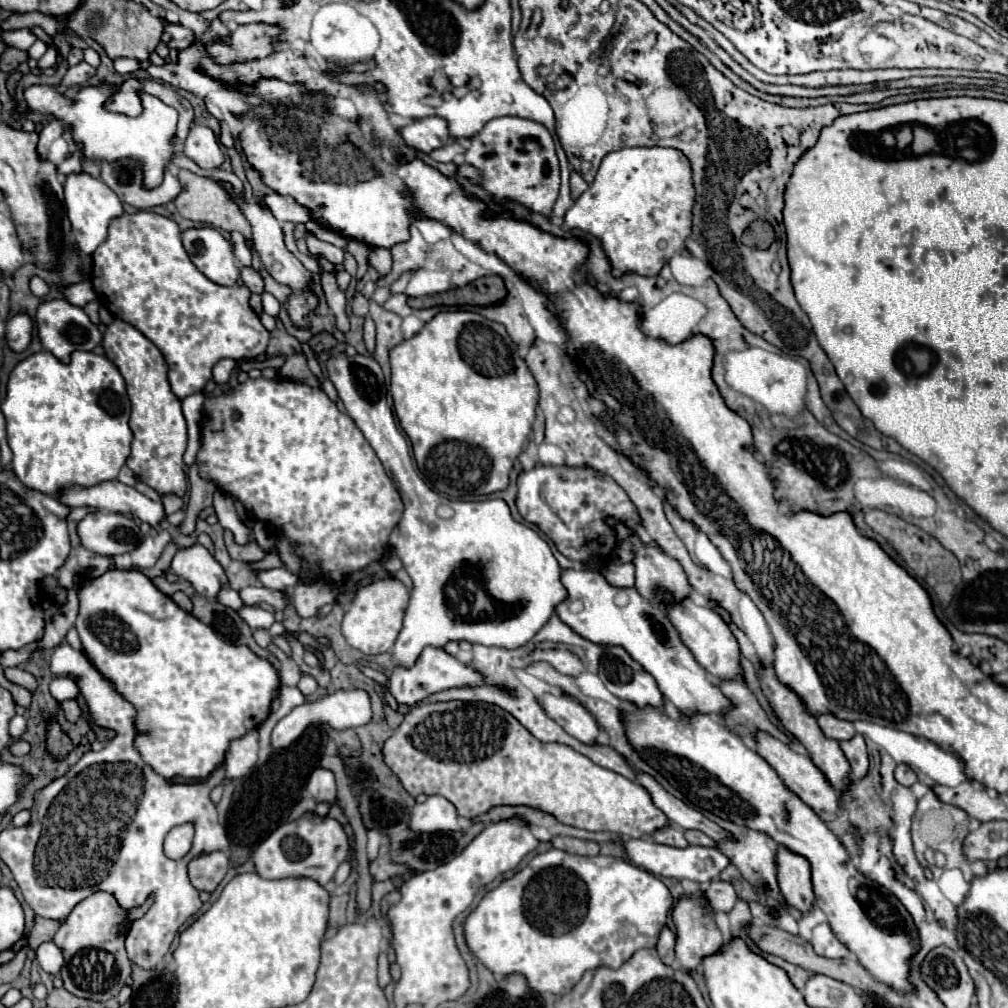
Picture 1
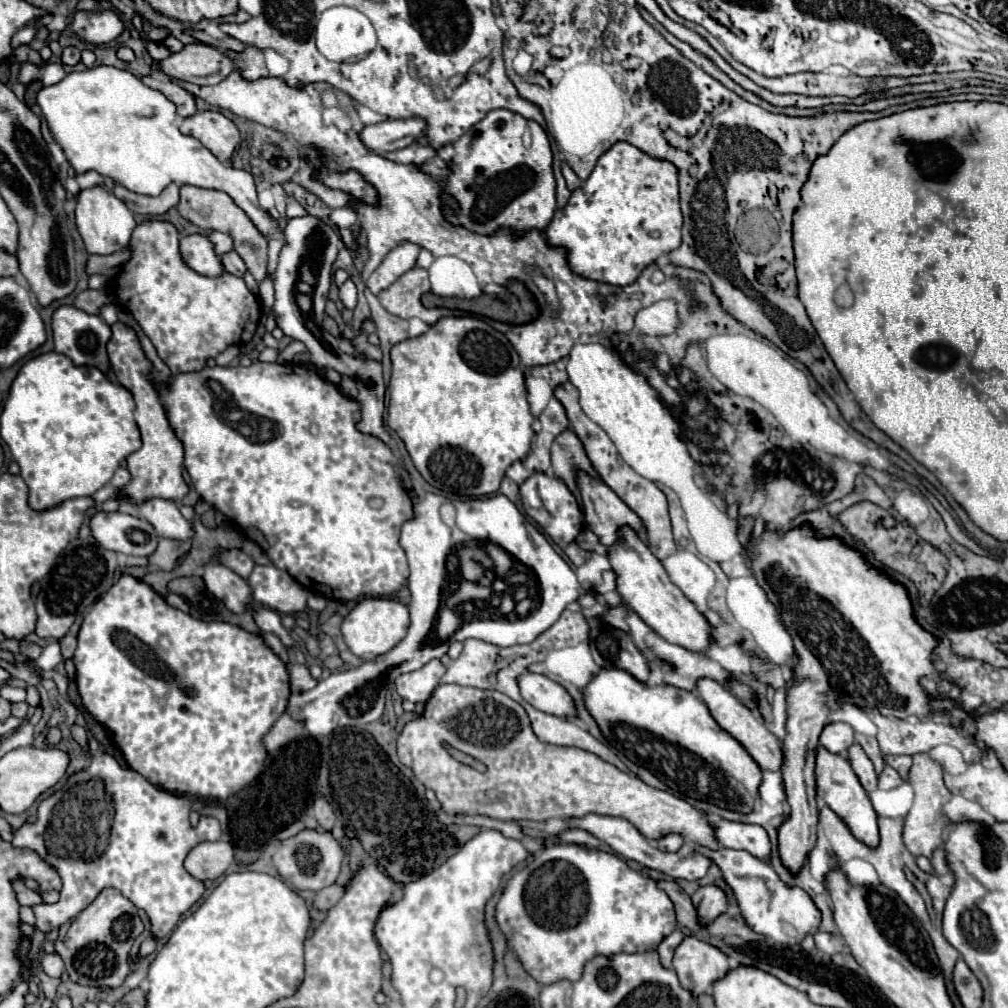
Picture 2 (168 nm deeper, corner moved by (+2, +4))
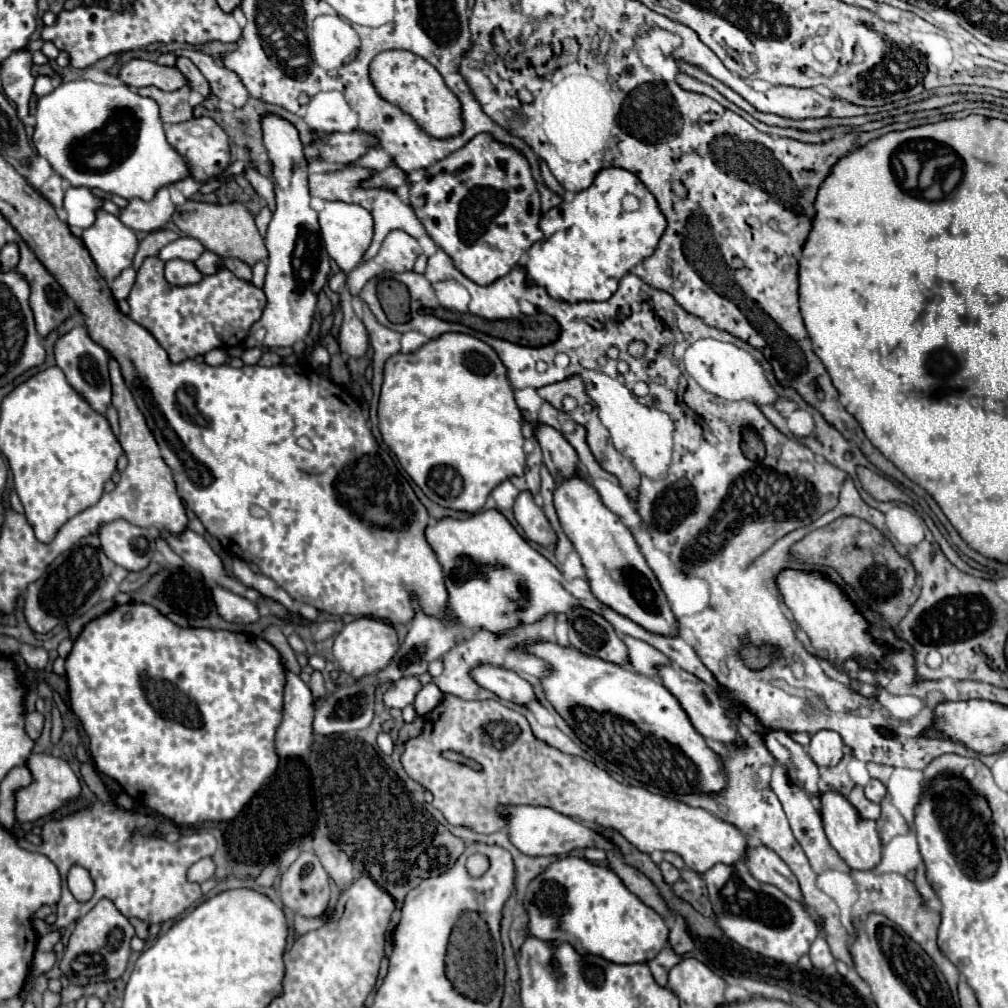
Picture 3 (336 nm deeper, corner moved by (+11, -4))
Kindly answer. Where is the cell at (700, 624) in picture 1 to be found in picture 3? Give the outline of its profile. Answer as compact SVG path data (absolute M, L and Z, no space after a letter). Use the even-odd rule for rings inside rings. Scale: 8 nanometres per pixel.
M586 477L560 481L554 491L554 503L566 535L582 557L582 563L588 571L590 589L596 599L654 635L676 637L678 621L660 589L658 579L640 553L630 529L618 515L604 507L598 491L590 485L590 481Z

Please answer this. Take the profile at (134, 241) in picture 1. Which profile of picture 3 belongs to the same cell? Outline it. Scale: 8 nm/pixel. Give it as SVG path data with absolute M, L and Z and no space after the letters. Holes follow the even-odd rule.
M160 257L144 259L126 301L130 305L130 319L154 335L172 363L182 363L186 359L206 355L212 349L242 343L266 305L262 289L236 279L224 267L216 275L204 277L198 285L170 285L164 279L164 263Z

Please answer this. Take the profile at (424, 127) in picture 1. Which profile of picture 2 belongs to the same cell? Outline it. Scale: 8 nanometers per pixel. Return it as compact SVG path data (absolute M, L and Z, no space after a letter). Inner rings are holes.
M385 119L375 125L365 125L359 133L359 139L363 145L375 153L387 153L403 149L417 139L421 139L421 121L409 119L409 121L397 121L397 119Z

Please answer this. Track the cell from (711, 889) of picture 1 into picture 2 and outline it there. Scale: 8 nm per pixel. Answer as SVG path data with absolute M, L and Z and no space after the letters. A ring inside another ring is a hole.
M707 885L707 887L699 887L693 895L691 895L693 907L697 909L697 917L703 923L701 927L707 927L711 921L715 921L721 913L727 911L727 897L725 893L715 887L715 885Z

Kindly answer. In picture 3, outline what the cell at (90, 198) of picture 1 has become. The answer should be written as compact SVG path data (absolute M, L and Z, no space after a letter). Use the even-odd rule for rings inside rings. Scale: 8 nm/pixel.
M104 209L96 213L94 225L84 229L80 239L106 281L112 281L122 269L130 267L138 249L136 233Z

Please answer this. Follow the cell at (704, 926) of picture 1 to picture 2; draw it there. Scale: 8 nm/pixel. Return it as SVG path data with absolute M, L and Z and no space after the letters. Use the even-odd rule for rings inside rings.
M685 937L675 951L673 969L681 985L697 999L729 973L729 959L717 947L695 937Z

